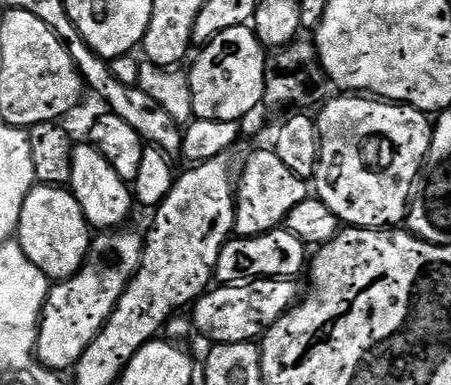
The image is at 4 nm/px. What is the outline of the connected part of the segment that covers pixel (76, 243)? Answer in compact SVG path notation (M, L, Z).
M36 184L29 196L25 196L17 241L25 256L29 256L29 260L33 260L33 264L37 264L47 278L62 280L75 275L87 261L87 249L91 246L92 237L92 227L87 225L85 212L70 189Z

